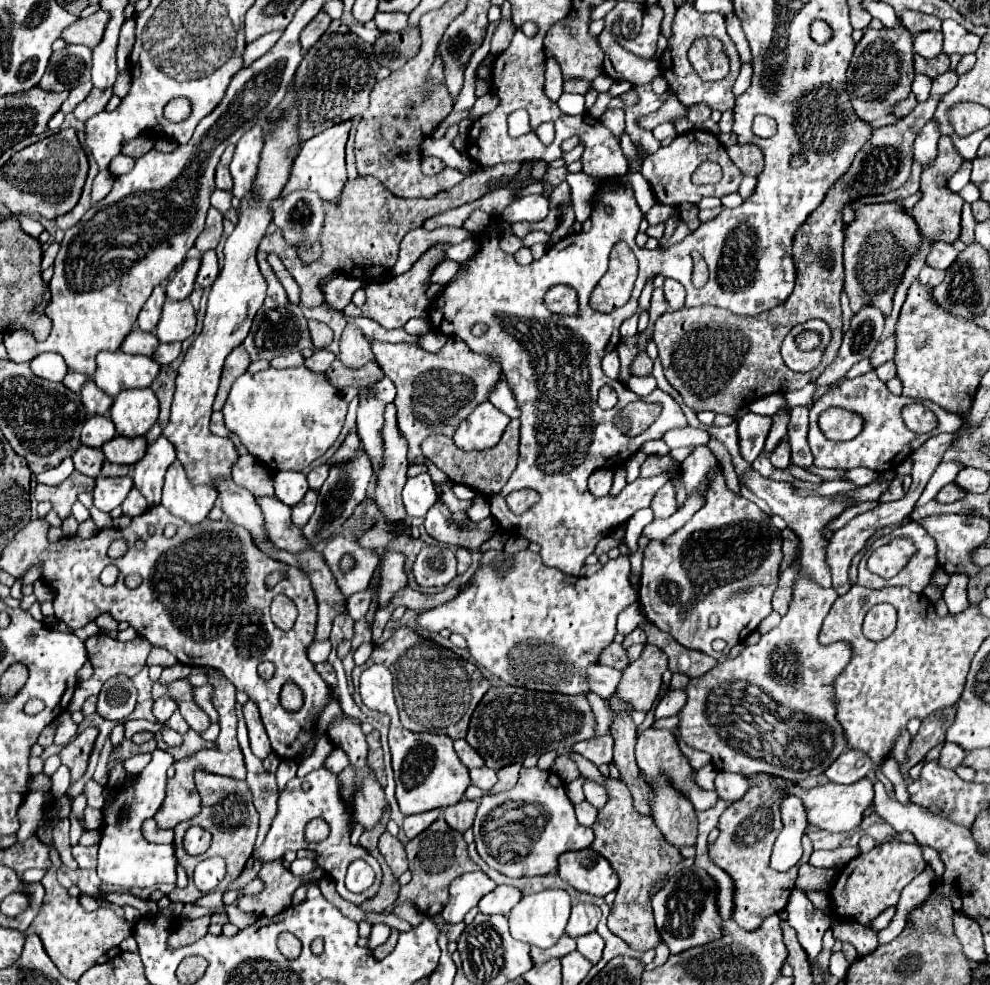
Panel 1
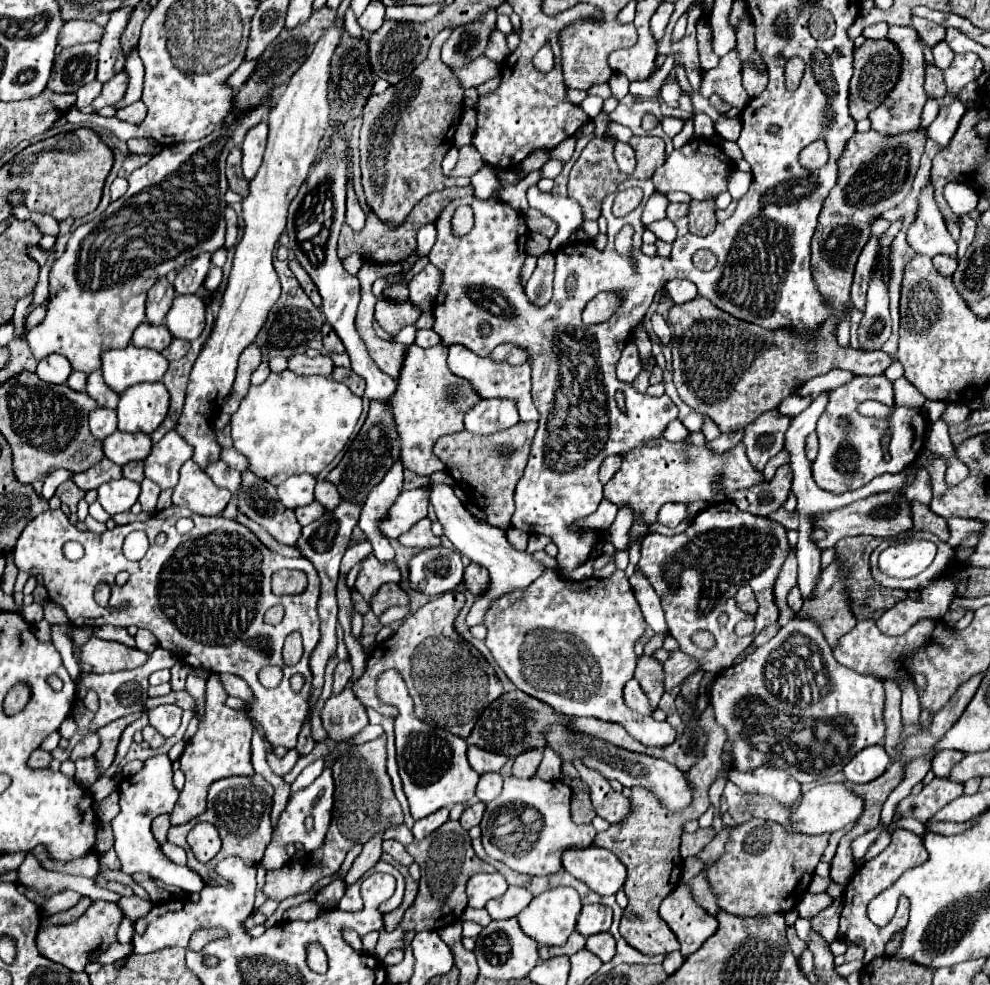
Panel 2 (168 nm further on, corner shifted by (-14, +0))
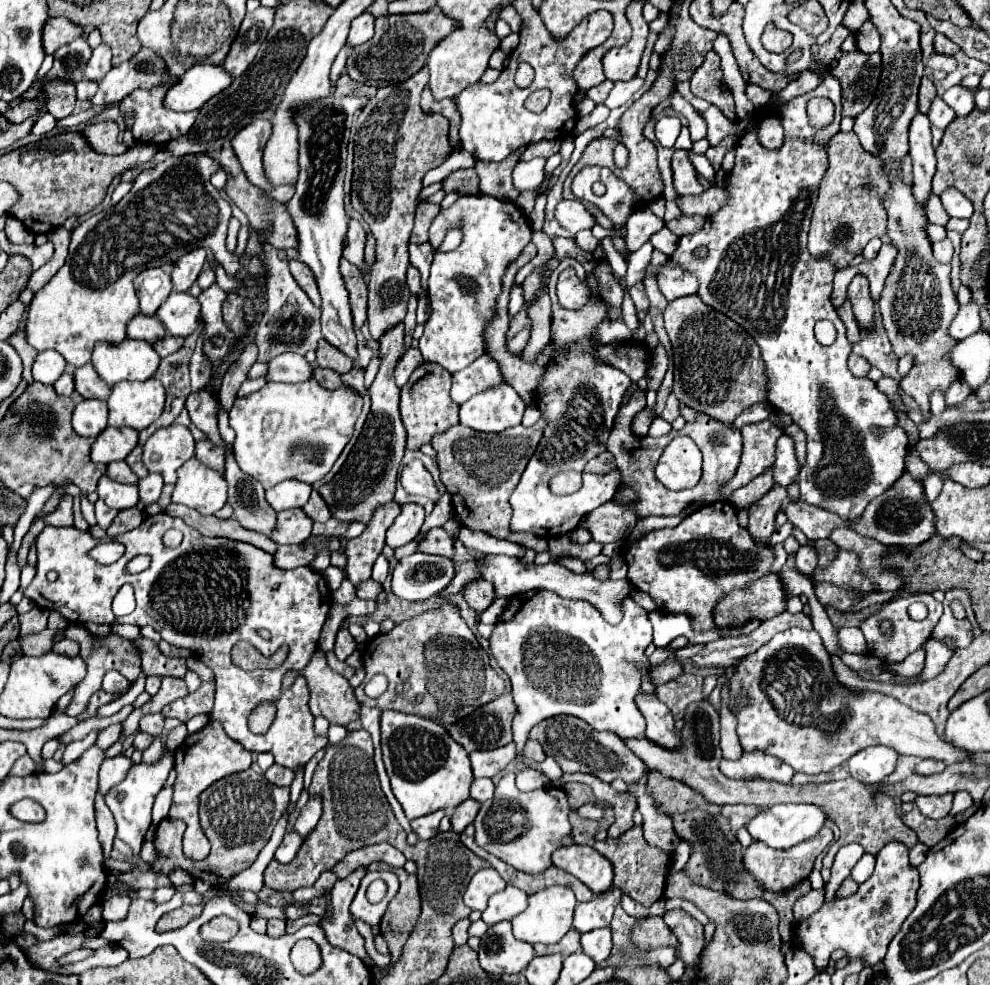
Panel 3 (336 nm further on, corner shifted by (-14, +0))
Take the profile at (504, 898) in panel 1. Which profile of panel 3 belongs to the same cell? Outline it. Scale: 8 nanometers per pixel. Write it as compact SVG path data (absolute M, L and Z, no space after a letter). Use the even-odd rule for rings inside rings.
M506 885L504 891L496 893L488 901L486 911L482 913L482 921L486 925L494 925L496 921L516 917L518 913L524 911L524 907L528 907L528 893L524 893L522 889L516 889L514 885Z

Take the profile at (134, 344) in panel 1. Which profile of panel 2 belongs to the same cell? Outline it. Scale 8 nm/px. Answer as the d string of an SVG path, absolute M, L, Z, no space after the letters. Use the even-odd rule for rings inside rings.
M142 323L140 327L136 327L136 331L132 335L132 345L148 347L154 351L162 351L164 347L170 345L170 341L172 341L172 333L168 333L168 329L164 325Z

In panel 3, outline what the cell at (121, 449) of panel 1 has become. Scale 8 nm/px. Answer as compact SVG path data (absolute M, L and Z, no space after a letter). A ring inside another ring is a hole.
M106 427L92 445L92 461L94 463L112 463L124 461L128 453L138 445L138 431L132 427Z

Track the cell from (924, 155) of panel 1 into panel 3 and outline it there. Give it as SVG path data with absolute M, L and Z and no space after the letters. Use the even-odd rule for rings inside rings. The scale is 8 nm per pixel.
M936 97L936 99L932 101L928 119L930 119L930 123L932 123L934 127L938 127L938 129L946 129L946 127L954 121L954 117L956 117L954 109L948 107L948 105L944 103L942 97Z

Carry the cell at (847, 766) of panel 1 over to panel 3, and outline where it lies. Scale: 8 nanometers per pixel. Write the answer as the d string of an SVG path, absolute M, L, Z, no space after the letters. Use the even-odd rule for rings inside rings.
M884 745L868 747L854 757L850 757L850 777L862 781L862 783L880 783L884 781L896 767L898 753Z

